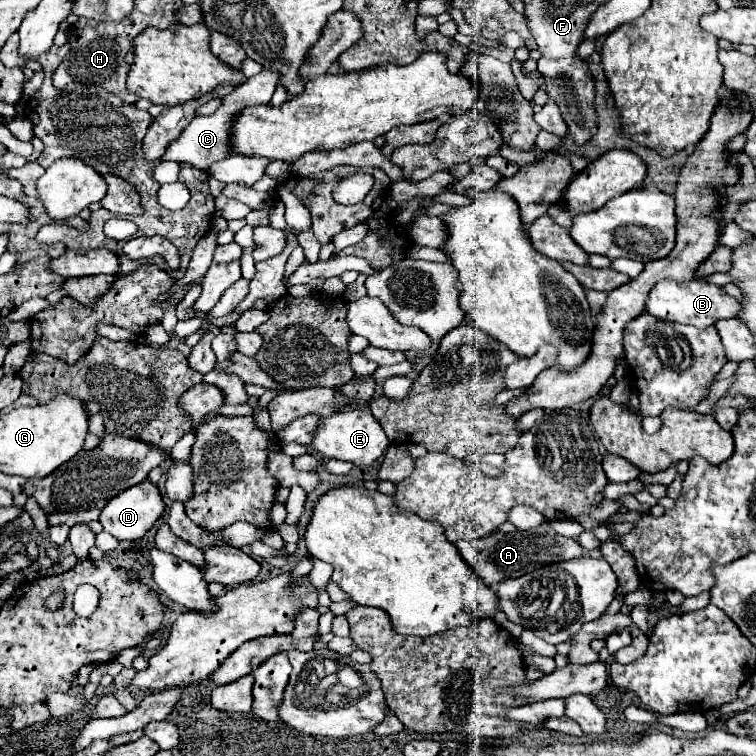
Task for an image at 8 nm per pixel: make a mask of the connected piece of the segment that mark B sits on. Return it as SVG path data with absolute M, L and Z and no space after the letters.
M662 280L652 288L646 304L646 310L656 318L678 322L678 324L692 324L698 328L714 326L718 320L724 320L724 318L736 318L740 308L742 308L740 300L728 296L722 290L722 286L714 286L704 280L690 280L686 284L678 284L674 280Z

